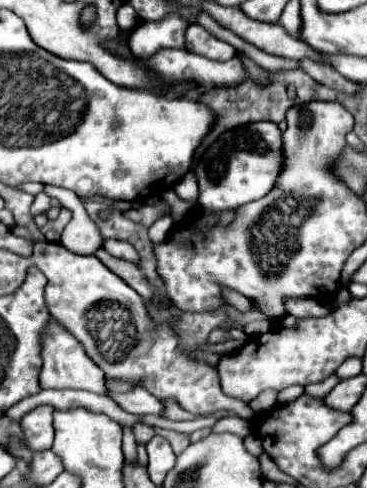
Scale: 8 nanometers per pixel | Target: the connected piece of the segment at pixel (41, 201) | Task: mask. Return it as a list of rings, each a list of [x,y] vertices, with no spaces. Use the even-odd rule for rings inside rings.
[[[40,192],[40,194],[36,196],[36,200],[34,200],[32,208],[30,208],[30,214],[32,214],[32,216],[38,216],[40,212],[50,210],[52,206],[60,206],[60,204],[58,204],[54,198],[50,198],[50,196],[46,196],[44,192]]]

